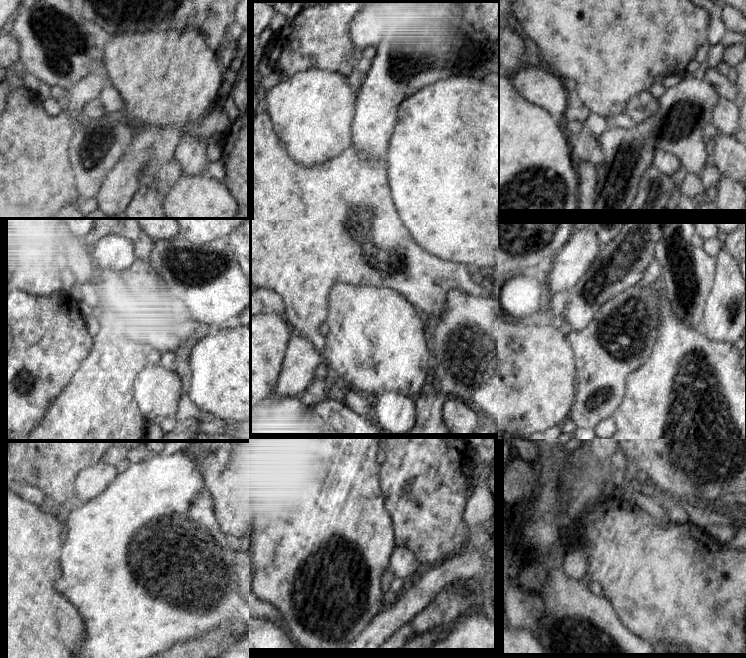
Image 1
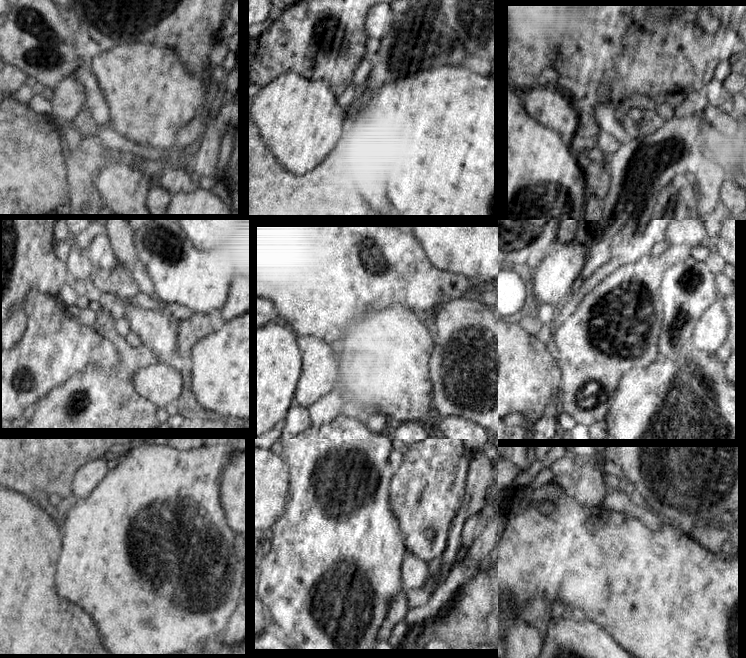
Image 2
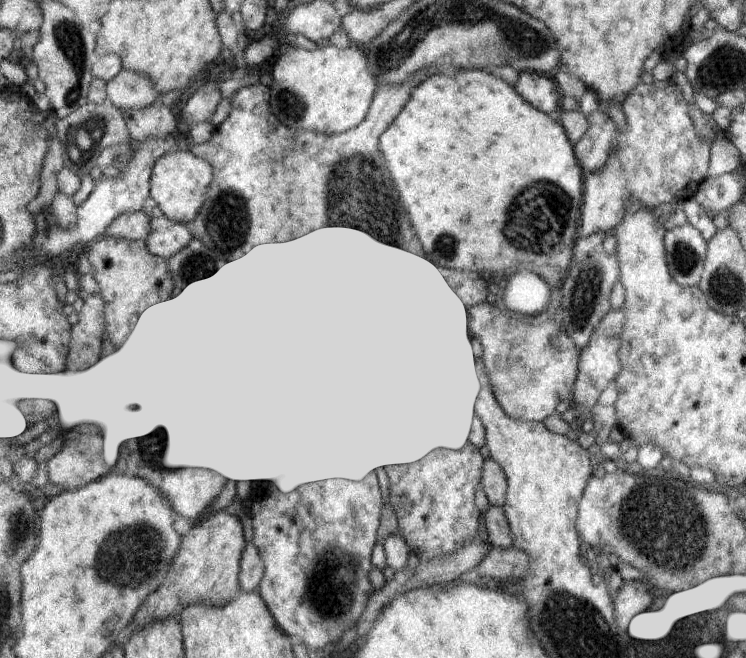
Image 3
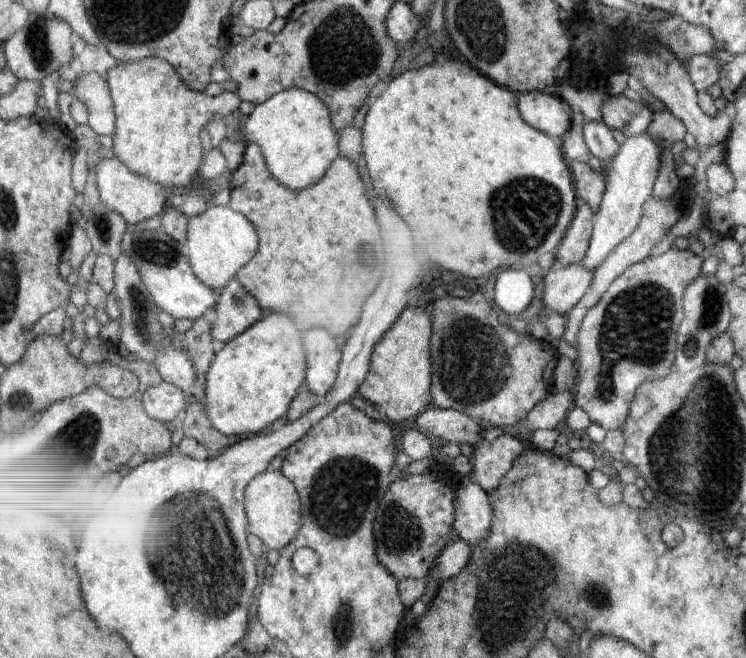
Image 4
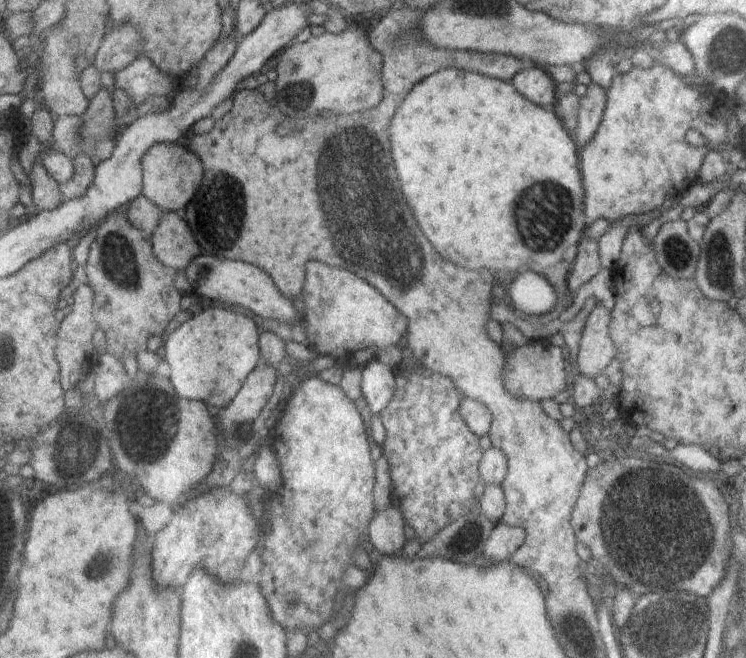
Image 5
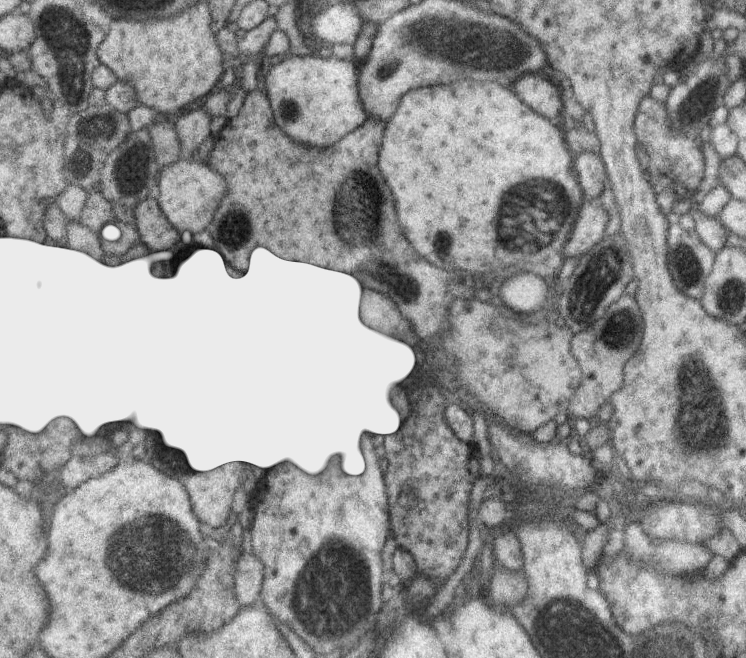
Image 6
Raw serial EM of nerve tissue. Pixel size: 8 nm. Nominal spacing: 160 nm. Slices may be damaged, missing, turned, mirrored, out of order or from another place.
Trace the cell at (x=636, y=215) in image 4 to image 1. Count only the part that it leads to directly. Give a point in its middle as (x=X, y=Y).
(x=685, y=111)

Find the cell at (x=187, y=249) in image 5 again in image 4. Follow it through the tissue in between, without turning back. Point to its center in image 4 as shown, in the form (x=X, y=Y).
(x=136, y=198)

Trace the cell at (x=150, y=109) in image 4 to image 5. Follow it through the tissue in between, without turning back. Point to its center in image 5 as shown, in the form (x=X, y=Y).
(x=173, y=4)

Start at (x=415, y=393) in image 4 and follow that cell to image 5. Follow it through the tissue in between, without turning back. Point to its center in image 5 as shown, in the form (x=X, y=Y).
(x=346, y=318)

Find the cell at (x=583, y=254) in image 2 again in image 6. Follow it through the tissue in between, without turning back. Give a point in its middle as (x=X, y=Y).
(x=590, y=230)

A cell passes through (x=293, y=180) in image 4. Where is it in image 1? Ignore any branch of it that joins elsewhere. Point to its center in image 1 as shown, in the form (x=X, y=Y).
(x=314, y=113)

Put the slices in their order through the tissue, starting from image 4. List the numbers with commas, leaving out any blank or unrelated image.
4, 2, 1, 6, 3, 5

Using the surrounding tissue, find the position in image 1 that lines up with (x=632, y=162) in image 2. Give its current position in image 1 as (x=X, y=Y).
(x=624, y=147)

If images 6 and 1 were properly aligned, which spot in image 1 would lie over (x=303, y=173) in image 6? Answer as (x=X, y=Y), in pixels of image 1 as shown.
(x=308, y=176)

